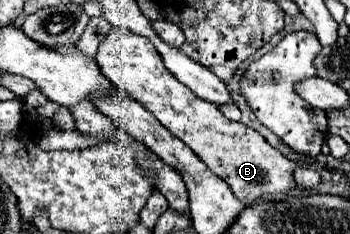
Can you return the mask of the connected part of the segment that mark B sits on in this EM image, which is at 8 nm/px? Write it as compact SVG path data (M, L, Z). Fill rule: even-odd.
M114 28L112 34L102 40L96 62L102 74L126 90L130 96L140 100L154 116L184 144L188 144L208 168L220 176L234 192L238 200L246 206L252 206L262 194L294 194L298 184L294 180L294 170L300 166L296 160L290 160L278 148L270 146L264 136L242 122L228 120L216 104L198 98L190 92L188 86L180 84L176 76L168 72L160 52L152 42L140 34L128 32L128 28Z

